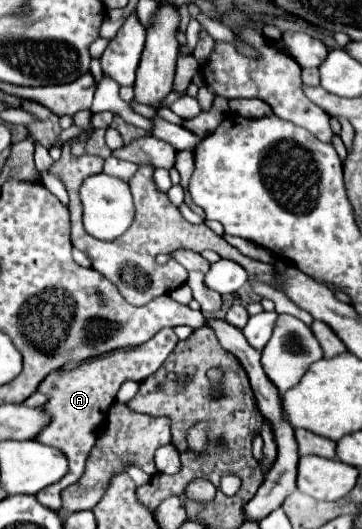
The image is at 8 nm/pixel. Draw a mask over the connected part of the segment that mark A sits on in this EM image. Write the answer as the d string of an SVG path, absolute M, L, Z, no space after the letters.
M163 328L149 342L141 344L135 350L115 350L105 356L97 356L83 362L75 370L61 368L43 380L43 386L39 386L39 392L51 396L51 400L43 406L47 414L51 416L51 424L35 440L63 450L65 456L69 458L67 476L63 476L63 480L43 488L43 492L37 494L43 506L51 510L61 510L61 492L83 476L85 460L97 440L97 430L101 430L101 426L107 422L107 412L113 406L121 384L127 380L143 382L145 378L155 374L159 366L165 362L165 358L171 354L175 344L177 344L177 336L173 328Z

